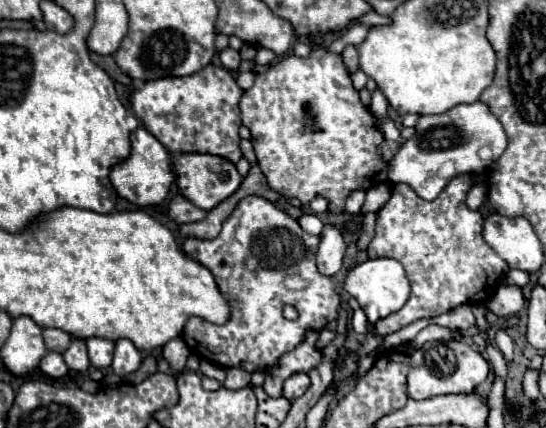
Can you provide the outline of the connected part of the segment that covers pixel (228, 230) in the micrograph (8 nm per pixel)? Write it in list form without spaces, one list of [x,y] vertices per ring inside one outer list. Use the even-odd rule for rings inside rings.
[[[245,197],[237,203],[235,211],[225,219],[221,233],[215,239],[185,239],[181,251],[191,257],[193,261],[201,263],[211,271],[211,275],[217,281],[217,287],[221,295],[227,299],[231,307],[231,315],[227,323],[213,325],[209,321],[203,321],[199,317],[189,317],[183,329],[183,341],[191,349],[191,353],[207,359],[209,363],[231,369],[239,367],[243,371],[257,371],[257,369],[269,369],[275,367],[281,359],[281,355],[293,351],[299,343],[303,343],[307,331],[321,331],[331,321],[337,319],[337,307],[341,303],[339,293],[335,291],[335,283],[331,277],[325,277],[319,273],[315,263],[315,253],[319,247],[319,237],[309,235],[301,229],[301,225],[289,217],[285,211],[277,209],[271,201],[263,197]],[[283,305],[293,305],[299,311],[297,321],[287,321],[281,315]]]

